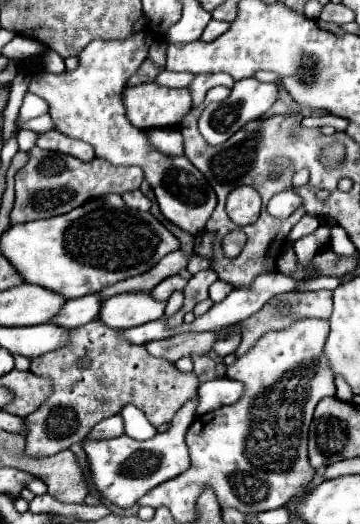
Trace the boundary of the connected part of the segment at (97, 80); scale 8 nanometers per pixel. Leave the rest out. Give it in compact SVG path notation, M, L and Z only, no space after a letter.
M149 31L133 33L123 41L91 41L85 51L79 53L79 65L75 71L63 71L59 75L39 71L31 75L27 91L43 97L49 103L49 115L55 131L93 145L95 155L113 165L139 165L145 171L145 179L149 181L165 219L189 235L199 235L217 205L215 191L187 157L167 157L149 147L145 131L127 121L121 101L127 79L147 59L147 51L153 41L155 39L149 35Z

